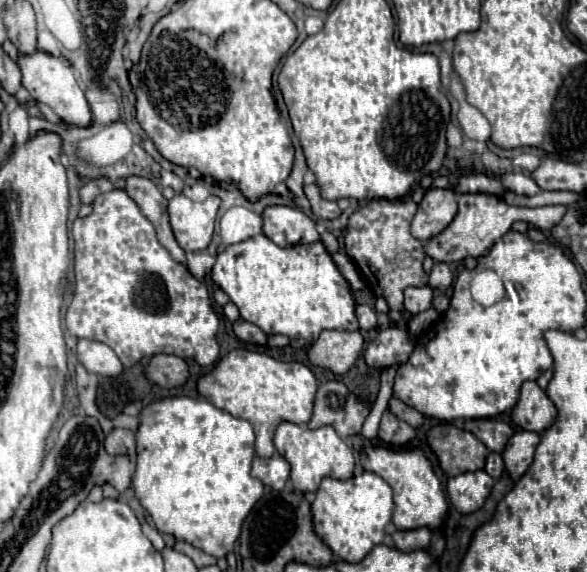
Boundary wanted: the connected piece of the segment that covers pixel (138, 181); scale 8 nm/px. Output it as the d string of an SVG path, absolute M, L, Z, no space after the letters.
M127 177L125 181L127 181L127 187L125 187L127 195L139 205L141 213L153 223L159 243L171 253L171 257L177 263L185 265L187 257L173 237L169 217L167 217L167 199L161 195L159 187L145 177Z

